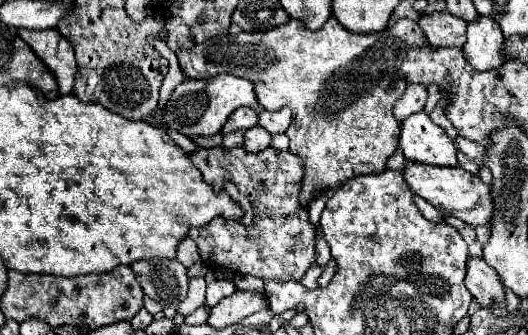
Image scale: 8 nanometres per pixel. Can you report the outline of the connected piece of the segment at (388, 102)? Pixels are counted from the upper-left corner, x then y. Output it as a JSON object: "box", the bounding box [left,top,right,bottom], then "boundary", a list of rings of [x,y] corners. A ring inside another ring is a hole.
{"box":[176,16,428,206],"boundary":[[[334,16],[326,20],[326,24],[320,28],[320,30],[310,30],[310,28],[304,28],[304,24],[300,24],[300,20],[290,20],[288,24],[284,26],[278,26],[274,30],[268,30],[268,32],[240,32],[238,36],[218,36],[218,38],[210,38],[198,46],[194,46],[192,50],[180,50],[176,52],[178,60],[180,60],[180,68],[182,72],[188,76],[188,78],[210,78],[210,76],[216,76],[216,74],[234,74],[234,76],[240,76],[240,78],[246,78],[246,80],[252,80],[256,84],[256,96],[260,100],[260,106],[266,108],[266,110],[276,110],[276,108],[282,108],[282,106],[288,106],[292,108],[292,124],[286,132],[286,136],[290,138],[290,152],[298,154],[304,162],[304,178],[302,178],[302,192],[300,192],[300,204],[302,206],[308,206],[314,198],[316,192],[322,192],[322,190],[328,190],[328,188],[334,188],[334,186],[340,186],[344,180],[350,180],[352,176],[360,176],[360,174],[371,174],[382,172],[386,169],[386,162],[389,156],[394,154],[396,146],[398,146],[398,140],[396,136],[400,136],[400,124],[398,120],[392,116],[392,108],[394,108],[394,102],[404,94],[406,90],[406,82],[400,80],[400,58],[406,58],[406,52],[410,48],[422,48],[424,44],[428,44],[428,38],[424,34],[424,30],[418,26],[418,22],[414,20],[408,20],[408,18],[400,18],[396,20],[396,24],[392,28],[386,28],[384,32],[376,32],[376,34],[354,34],[354,32],[348,32]],[[368,158],[380,158],[382,164],[378,162],[368,161]]]}

